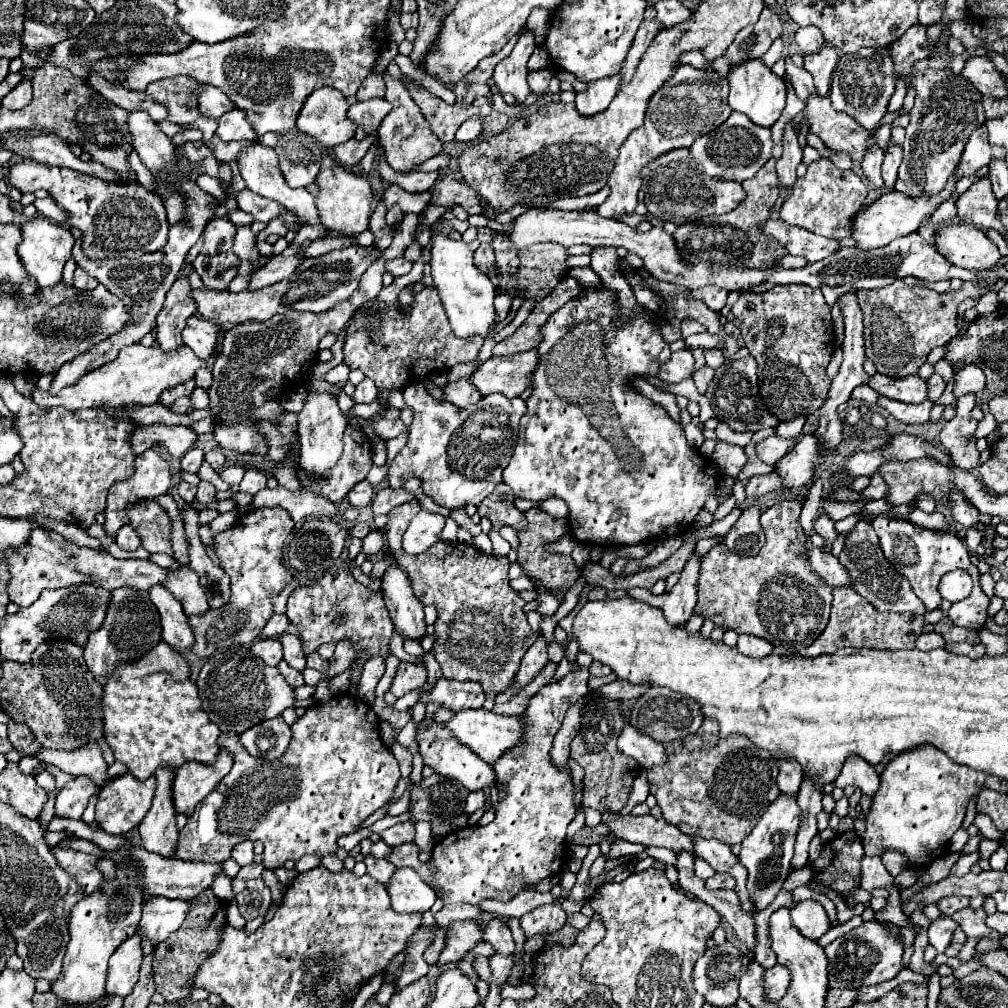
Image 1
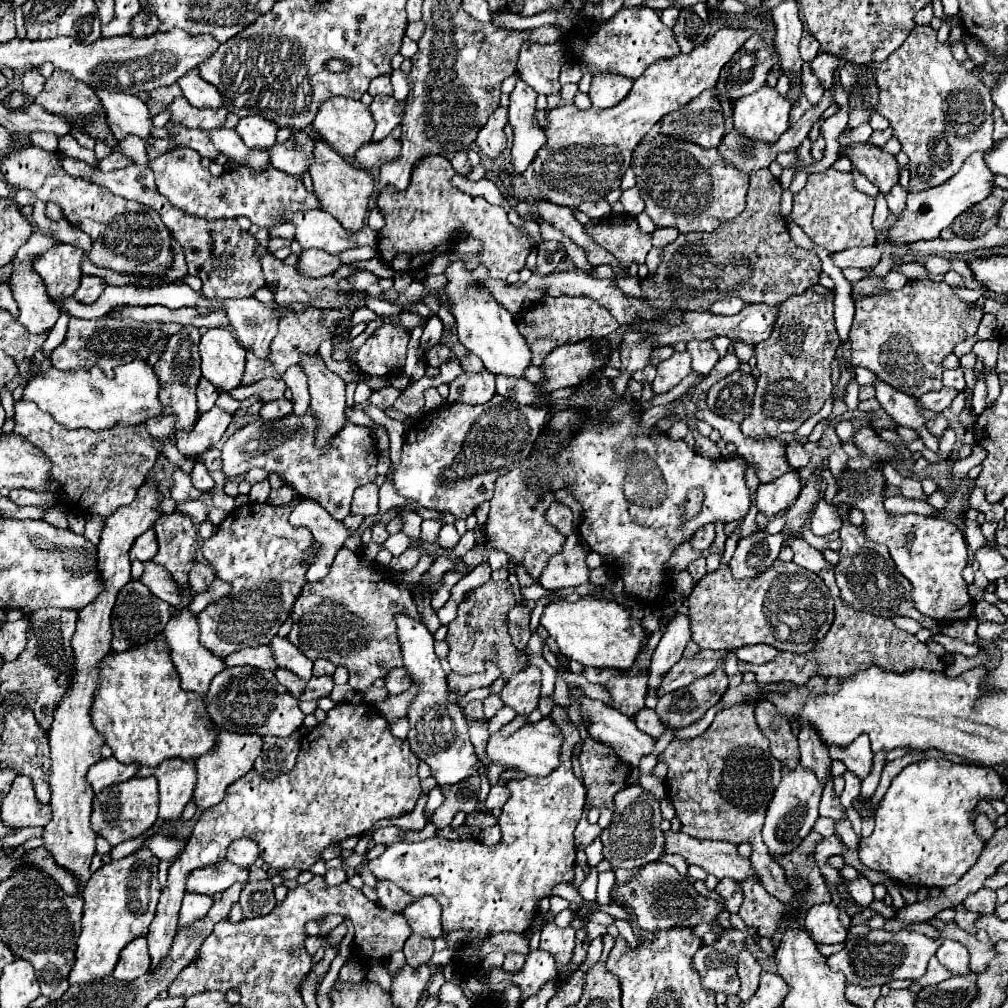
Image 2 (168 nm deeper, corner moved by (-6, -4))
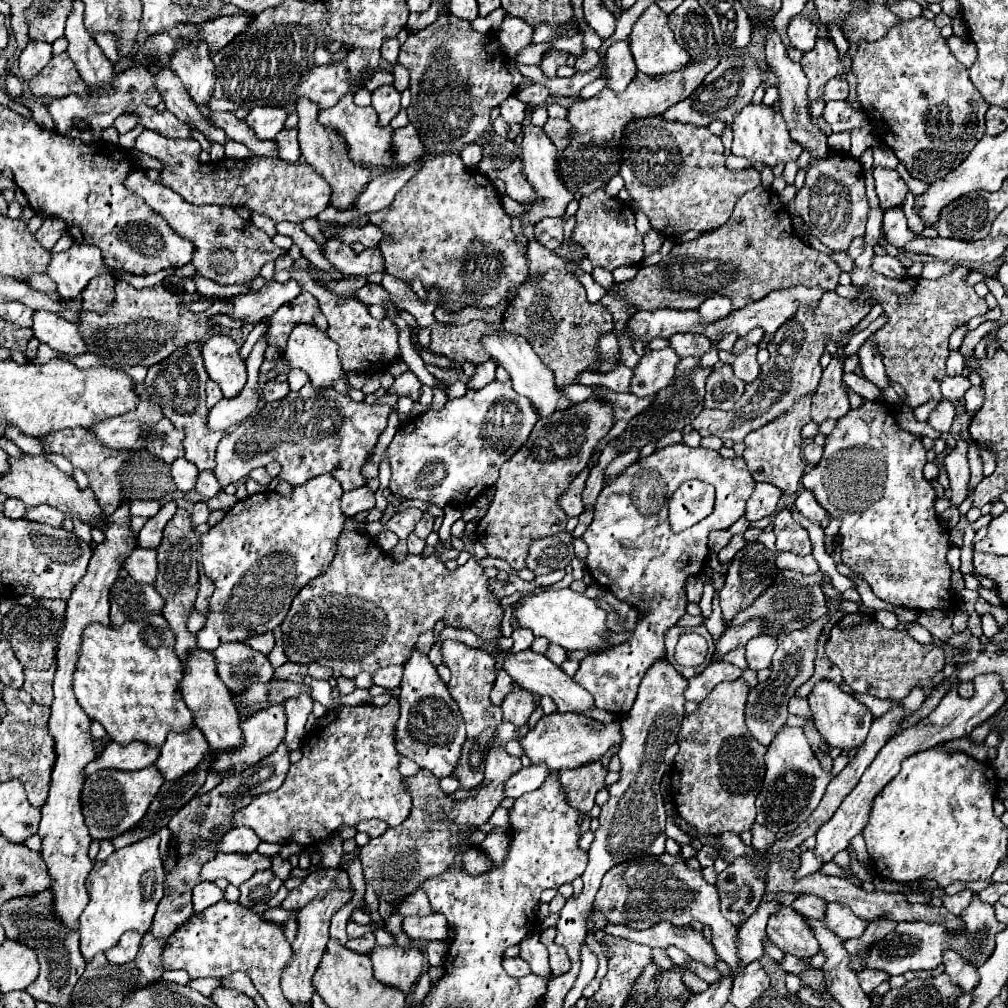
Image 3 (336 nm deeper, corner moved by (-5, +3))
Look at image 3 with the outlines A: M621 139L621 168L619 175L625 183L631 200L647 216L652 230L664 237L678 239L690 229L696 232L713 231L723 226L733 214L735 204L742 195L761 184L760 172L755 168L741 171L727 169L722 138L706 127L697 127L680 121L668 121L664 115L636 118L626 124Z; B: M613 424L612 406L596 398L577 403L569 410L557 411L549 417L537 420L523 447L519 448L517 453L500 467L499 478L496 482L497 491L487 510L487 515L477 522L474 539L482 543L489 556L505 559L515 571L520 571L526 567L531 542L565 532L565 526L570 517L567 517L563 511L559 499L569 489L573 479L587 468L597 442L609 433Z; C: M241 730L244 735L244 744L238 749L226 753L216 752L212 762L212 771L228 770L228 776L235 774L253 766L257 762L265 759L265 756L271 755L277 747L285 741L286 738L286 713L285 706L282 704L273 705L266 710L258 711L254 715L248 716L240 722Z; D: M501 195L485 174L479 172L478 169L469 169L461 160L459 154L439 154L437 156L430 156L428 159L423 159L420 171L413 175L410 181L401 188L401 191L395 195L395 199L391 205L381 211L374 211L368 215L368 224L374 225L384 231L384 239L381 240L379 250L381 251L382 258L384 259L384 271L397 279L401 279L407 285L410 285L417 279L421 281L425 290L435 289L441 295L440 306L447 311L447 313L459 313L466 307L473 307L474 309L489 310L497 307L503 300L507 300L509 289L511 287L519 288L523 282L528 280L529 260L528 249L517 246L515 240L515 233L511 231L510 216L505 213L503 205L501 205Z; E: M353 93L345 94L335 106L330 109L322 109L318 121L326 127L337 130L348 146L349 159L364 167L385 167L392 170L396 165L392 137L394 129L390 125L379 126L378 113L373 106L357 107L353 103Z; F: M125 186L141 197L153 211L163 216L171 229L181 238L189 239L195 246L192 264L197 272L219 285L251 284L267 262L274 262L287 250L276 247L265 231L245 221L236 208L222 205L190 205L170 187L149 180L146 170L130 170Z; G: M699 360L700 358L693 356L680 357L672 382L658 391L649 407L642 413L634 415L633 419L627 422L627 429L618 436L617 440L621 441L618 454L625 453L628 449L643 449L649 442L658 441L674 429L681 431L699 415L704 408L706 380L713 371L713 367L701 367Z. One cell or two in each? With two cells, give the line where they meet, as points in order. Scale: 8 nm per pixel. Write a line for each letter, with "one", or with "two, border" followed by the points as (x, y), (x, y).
A: one
B: one
C: one
D: one
E: one
F: one
G: one

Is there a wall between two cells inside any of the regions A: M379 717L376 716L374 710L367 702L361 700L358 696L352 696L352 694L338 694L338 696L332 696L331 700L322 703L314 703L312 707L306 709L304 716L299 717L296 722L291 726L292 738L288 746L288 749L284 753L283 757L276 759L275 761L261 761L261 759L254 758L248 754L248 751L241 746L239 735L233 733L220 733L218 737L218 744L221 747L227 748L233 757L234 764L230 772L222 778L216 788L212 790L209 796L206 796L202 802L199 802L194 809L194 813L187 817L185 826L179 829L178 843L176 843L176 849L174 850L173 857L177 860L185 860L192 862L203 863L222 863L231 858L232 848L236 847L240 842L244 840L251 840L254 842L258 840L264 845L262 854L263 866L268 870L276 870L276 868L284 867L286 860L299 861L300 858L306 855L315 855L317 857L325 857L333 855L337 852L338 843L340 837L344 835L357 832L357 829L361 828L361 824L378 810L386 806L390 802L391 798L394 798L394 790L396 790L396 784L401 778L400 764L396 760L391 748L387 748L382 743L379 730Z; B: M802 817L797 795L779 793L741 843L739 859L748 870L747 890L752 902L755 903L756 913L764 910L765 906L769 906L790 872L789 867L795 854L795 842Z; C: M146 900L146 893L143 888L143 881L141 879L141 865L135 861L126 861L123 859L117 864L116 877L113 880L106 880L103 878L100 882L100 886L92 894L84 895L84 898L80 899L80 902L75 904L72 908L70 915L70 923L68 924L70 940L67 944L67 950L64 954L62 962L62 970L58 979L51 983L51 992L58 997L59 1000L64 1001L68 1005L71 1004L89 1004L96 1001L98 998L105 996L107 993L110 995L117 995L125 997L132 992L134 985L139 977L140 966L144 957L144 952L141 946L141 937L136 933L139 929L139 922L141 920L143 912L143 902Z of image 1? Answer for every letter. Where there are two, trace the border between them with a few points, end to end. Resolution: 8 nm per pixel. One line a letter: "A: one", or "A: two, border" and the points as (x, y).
A: one
B: one
C: two, border (135, 933), (124, 939), (108, 959), (107, 974), (104, 982), (104, 989), (107, 992)

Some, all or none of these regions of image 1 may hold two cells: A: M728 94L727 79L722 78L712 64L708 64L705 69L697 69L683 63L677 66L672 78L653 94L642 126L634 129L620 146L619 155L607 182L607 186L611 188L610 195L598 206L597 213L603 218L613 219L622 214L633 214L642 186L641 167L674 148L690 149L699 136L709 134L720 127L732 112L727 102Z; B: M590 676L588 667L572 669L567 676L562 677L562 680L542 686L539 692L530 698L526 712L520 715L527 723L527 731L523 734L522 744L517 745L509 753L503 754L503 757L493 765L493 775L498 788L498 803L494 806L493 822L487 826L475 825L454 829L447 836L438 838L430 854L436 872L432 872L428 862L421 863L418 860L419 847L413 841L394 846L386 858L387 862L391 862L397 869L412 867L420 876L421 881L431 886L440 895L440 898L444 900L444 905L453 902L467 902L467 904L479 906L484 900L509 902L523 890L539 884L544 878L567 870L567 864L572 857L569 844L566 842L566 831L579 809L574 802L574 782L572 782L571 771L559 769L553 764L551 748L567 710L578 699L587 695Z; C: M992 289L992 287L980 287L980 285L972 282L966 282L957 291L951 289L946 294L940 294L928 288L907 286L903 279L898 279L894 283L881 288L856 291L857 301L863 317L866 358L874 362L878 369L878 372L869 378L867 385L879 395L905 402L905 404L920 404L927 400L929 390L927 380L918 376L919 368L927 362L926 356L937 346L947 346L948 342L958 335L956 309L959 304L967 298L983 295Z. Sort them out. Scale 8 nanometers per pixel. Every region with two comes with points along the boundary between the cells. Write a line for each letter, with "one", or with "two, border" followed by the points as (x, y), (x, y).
A: one
B: one
C: two, border (877, 373), (882, 373), (891, 378), (909, 376), (911, 374), (917, 375)

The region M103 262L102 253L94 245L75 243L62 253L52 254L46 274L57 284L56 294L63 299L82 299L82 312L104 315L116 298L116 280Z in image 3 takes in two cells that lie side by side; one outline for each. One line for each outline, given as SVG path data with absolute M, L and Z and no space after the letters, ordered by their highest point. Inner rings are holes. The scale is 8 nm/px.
M75 242L66 251L52 254L46 267L46 274L57 284L56 294L66 300L80 297L91 279L110 271L99 248Z
M112 271L100 273L87 284L80 298L82 312L104 315L113 306L116 298L116 280Z

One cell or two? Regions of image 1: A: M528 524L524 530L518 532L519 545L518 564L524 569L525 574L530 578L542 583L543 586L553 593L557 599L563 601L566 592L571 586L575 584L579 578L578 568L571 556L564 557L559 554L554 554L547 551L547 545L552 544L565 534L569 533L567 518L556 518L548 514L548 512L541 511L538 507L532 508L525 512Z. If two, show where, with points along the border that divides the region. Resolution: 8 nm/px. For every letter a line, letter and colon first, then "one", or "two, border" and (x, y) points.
A: one

